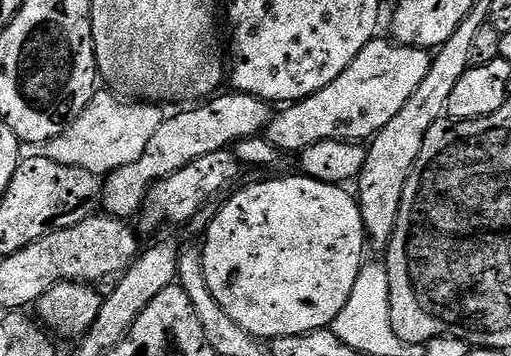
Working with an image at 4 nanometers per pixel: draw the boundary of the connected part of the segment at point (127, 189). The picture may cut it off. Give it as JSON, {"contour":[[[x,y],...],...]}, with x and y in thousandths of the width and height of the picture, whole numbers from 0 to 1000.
{"contour":[[[442,258],[417,267],[405,287],[362,301],[368,303],[362,315],[323,323],[317,354],[309,354],[309,368],[301,374],[301,388],[294,388],[270,455],[233,469],[205,497],[198,520],[202,593],[245,618],[258,615],[262,604],[268,610],[284,581],[288,551],[305,508],[348,489],[348,478],[372,466],[372,455],[387,455],[387,444],[403,433],[419,433],[436,416],[460,410],[468,393],[511,379],[536,323],[534,306],[524,306],[530,303],[526,284],[481,258]]]}

